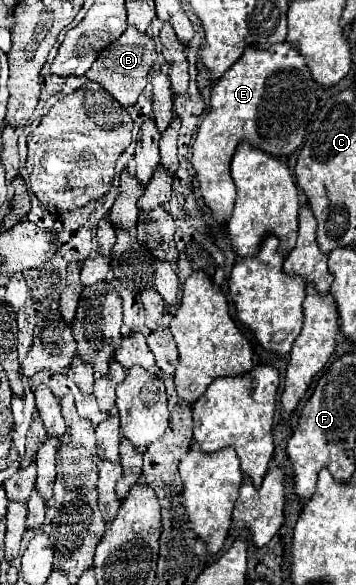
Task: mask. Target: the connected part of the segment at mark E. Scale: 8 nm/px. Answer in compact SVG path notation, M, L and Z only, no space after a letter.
M289 42L269 50L245 50L233 68L215 82L209 102L211 108L199 126L191 156L203 202L211 210L215 222L225 226L231 218L235 194L229 164L237 146L249 142L253 148L273 158L289 158L305 140L305 128L317 110L319 90L309 70L305 70L305 60Z

